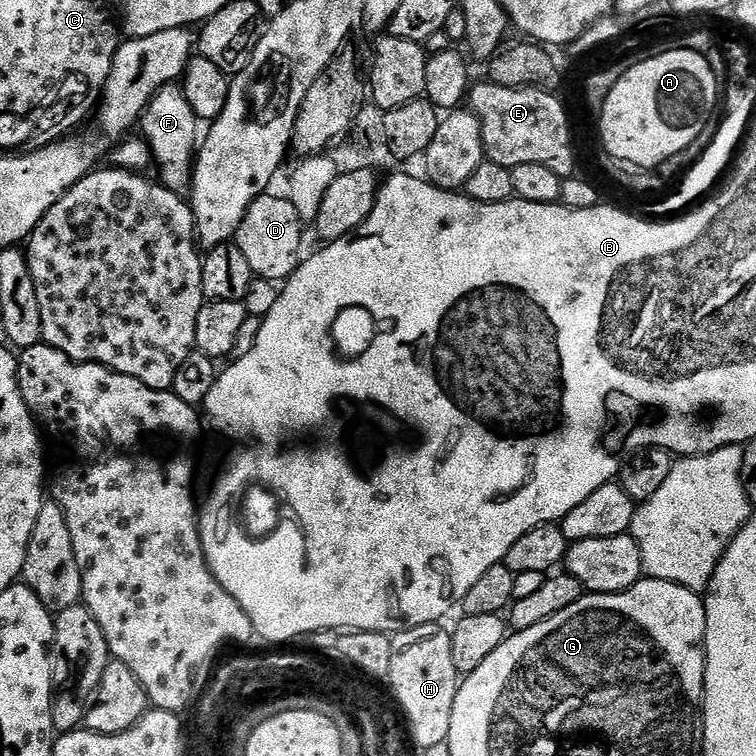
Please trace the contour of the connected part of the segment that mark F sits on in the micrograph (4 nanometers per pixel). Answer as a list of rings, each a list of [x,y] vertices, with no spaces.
[[[177,83],[167,84],[148,100],[141,116],[138,128],[141,137],[149,147],[154,164],[158,166],[158,180],[172,192],[185,193],[192,182],[192,170],[195,167],[195,154],[198,150],[200,121],[190,104],[186,102],[183,87]]]

